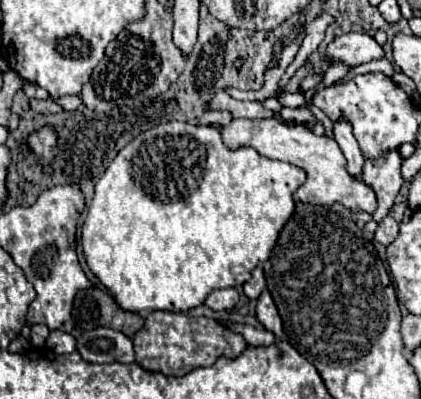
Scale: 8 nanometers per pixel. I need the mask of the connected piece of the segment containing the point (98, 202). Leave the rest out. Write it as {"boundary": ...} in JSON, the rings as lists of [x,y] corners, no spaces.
{"boundary":[[[171,121],[171,123],[157,125],[157,127],[141,133],[139,137],[135,137],[129,145],[125,145],[117,153],[113,163],[107,167],[103,177],[97,181],[95,195],[93,195],[93,201],[91,201],[89,211],[87,211],[87,219],[83,223],[81,245],[83,245],[85,261],[91,269],[91,273],[107,287],[107,291],[113,295],[115,303],[123,311],[141,313],[141,311],[155,311],[155,309],[161,309],[161,311],[189,311],[189,309],[195,309],[195,307],[203,305],[207,295],[215,289],[241,287],[245,281],[249,281],[251,271],[259,263],[269,259],[269,253],[271,253],[271,249],[277,241],[277,235],[279,235],[281,227],[293,215],[293,209],[295,209],[293,193],[303,181],[305,181],[303,169],[299,169],[291,163],[261,157],[251,147],[241,147],[241,149],[235,149],[235,151],[227,149],[221,141],[221,135],[219,135],[217,127],[203,127],[203,125],[181,123],[181,121]]]}

